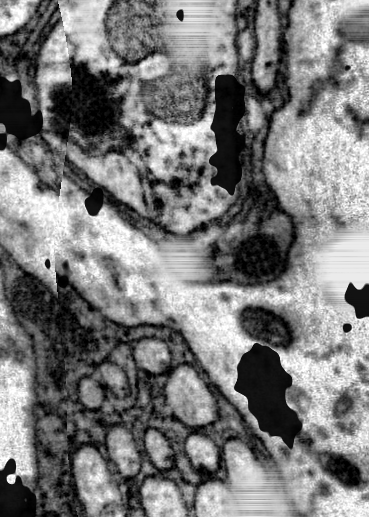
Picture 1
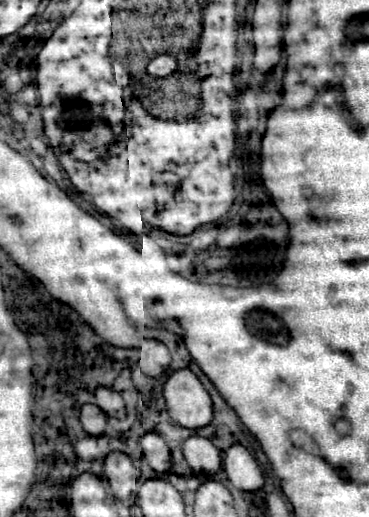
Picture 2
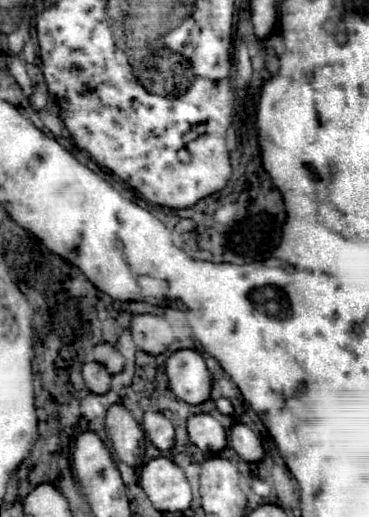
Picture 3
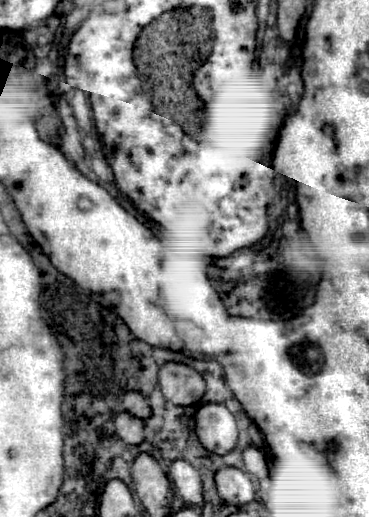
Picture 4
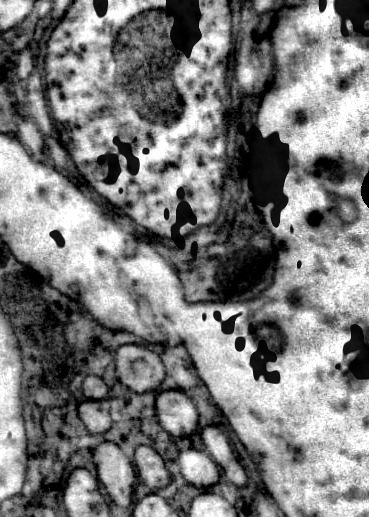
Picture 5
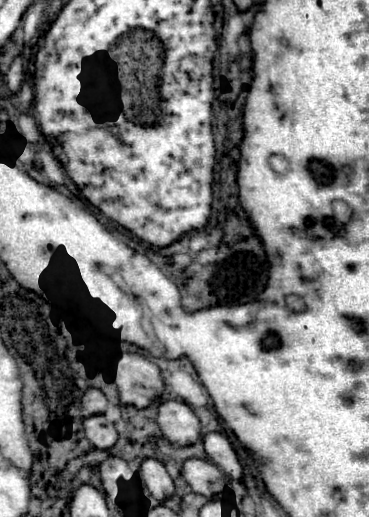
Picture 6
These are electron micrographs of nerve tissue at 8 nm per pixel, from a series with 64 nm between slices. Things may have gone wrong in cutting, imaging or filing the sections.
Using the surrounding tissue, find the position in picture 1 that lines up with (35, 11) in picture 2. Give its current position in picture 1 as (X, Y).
(35, 13)

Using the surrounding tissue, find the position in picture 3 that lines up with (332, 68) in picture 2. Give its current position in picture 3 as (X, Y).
(331, 41)

